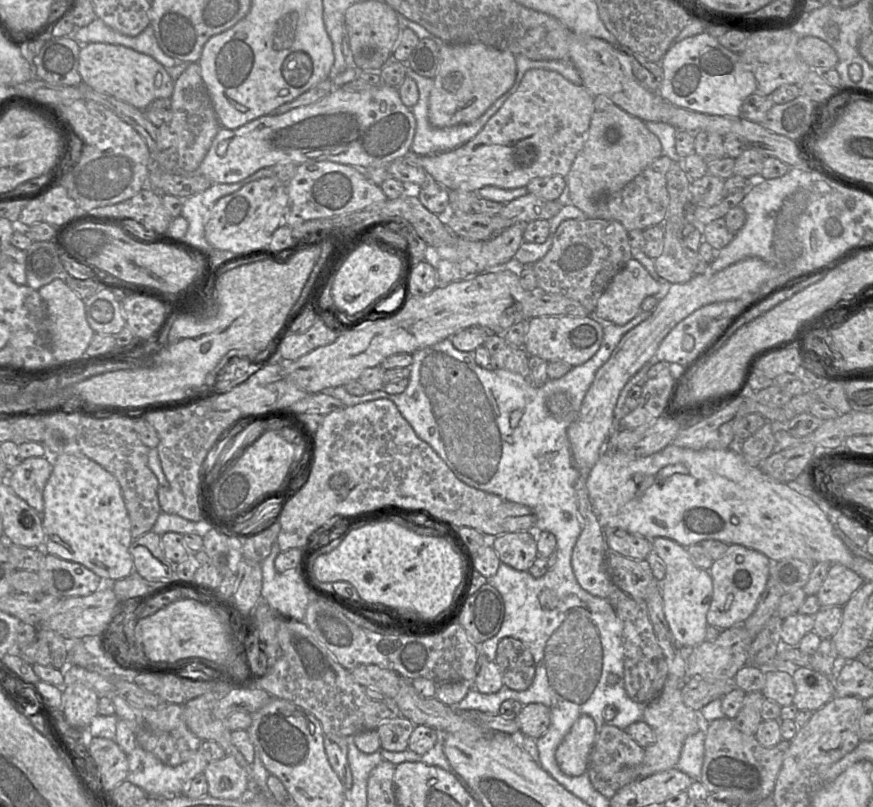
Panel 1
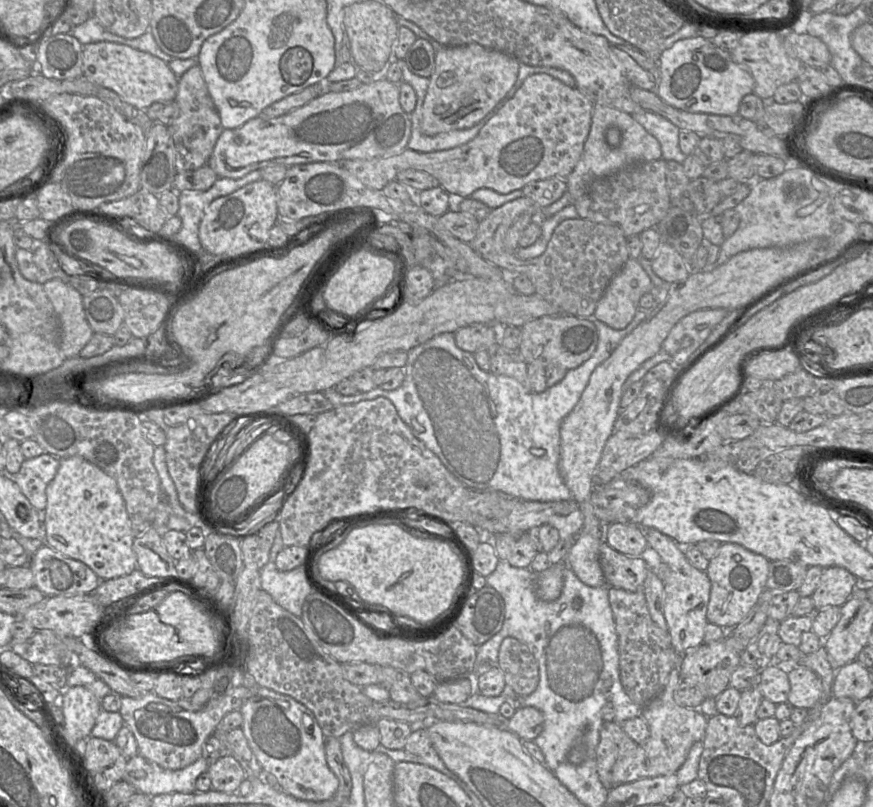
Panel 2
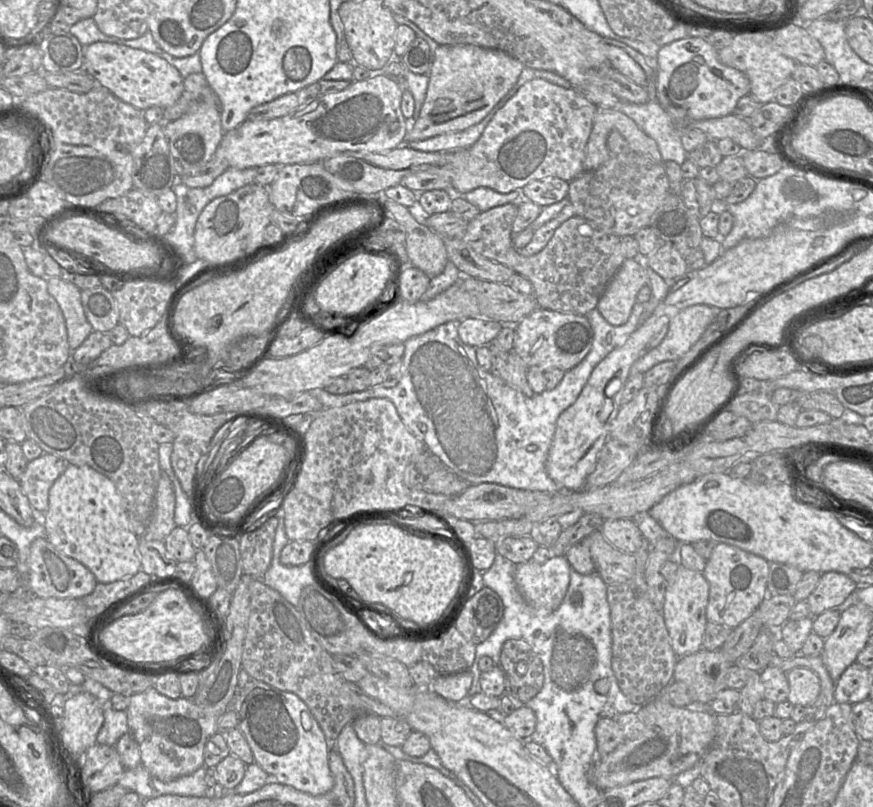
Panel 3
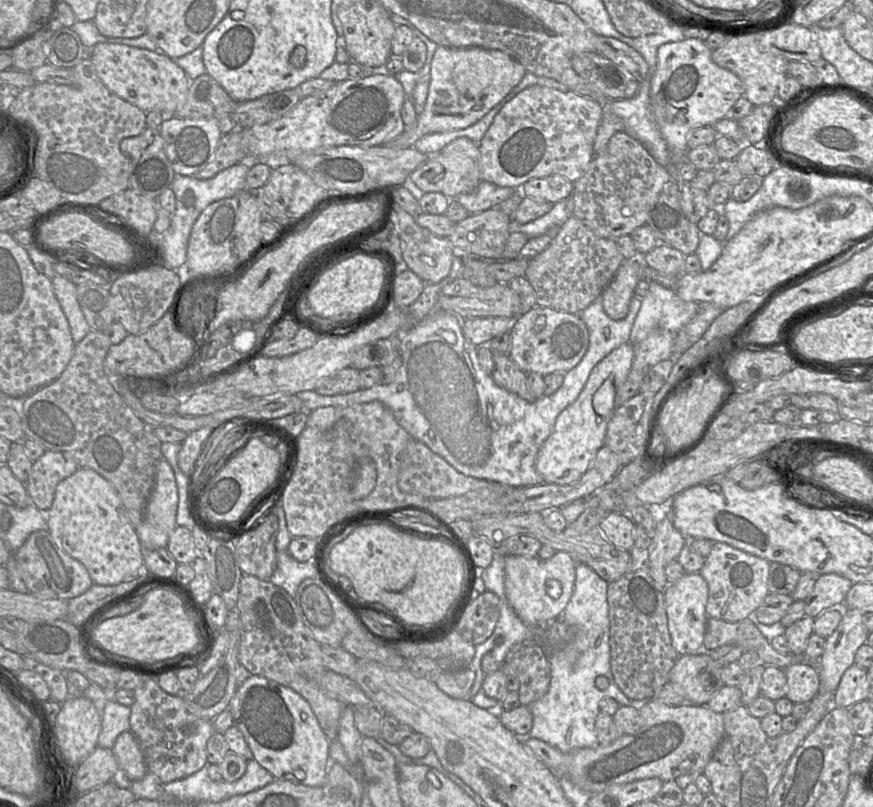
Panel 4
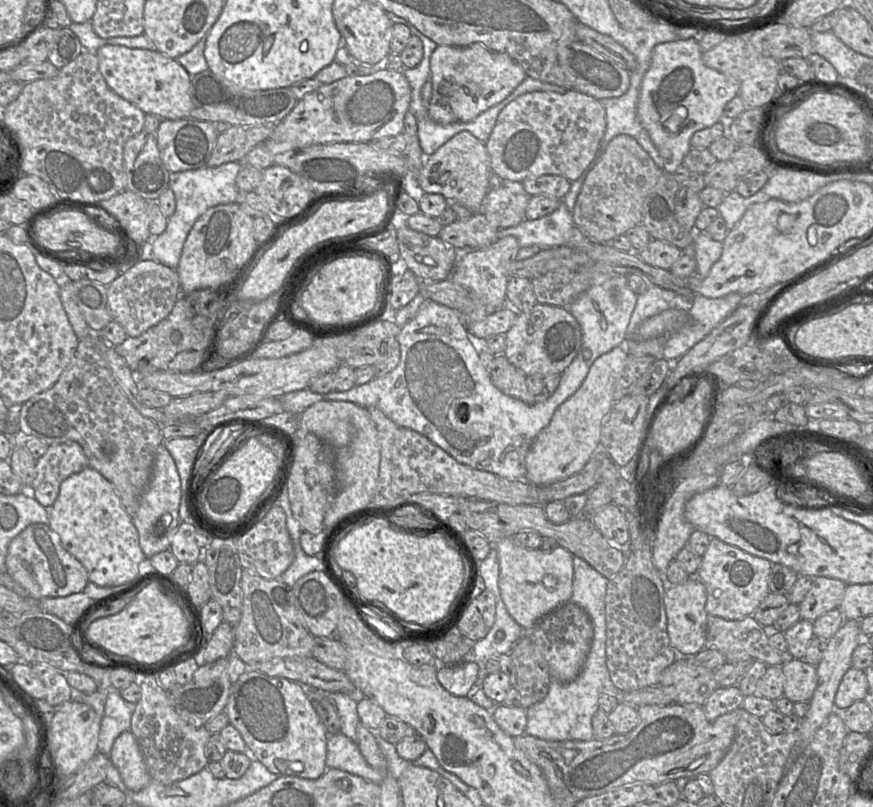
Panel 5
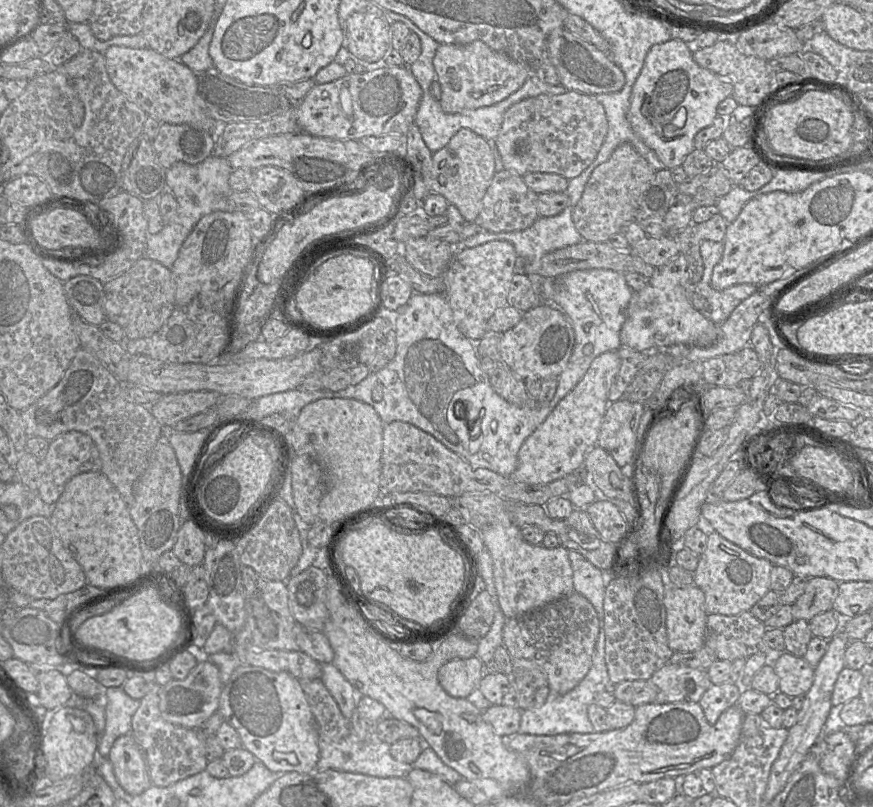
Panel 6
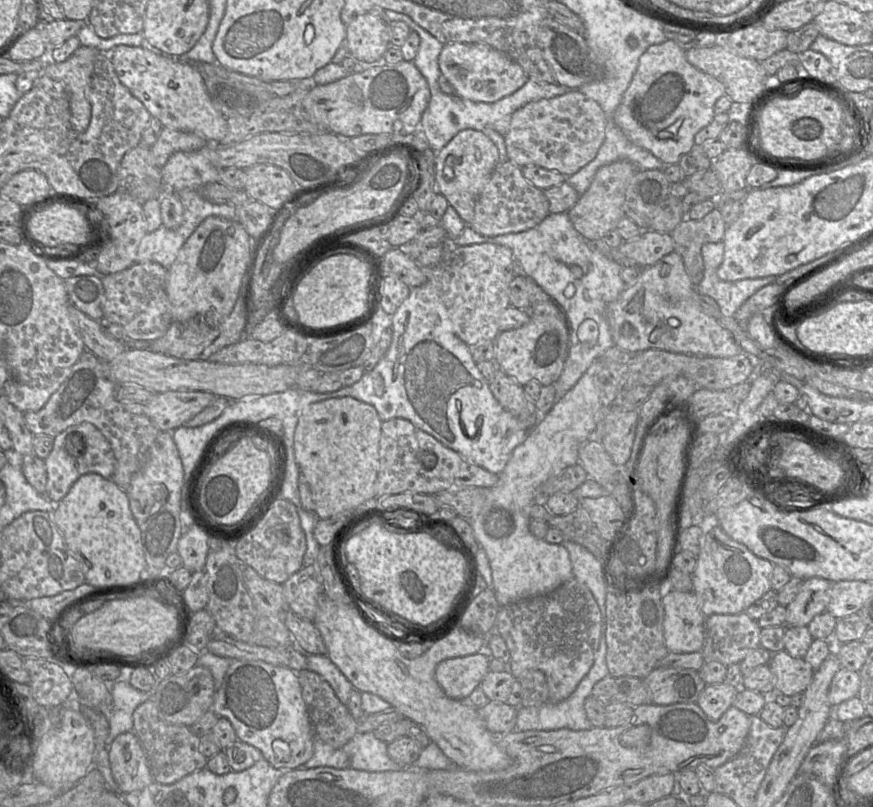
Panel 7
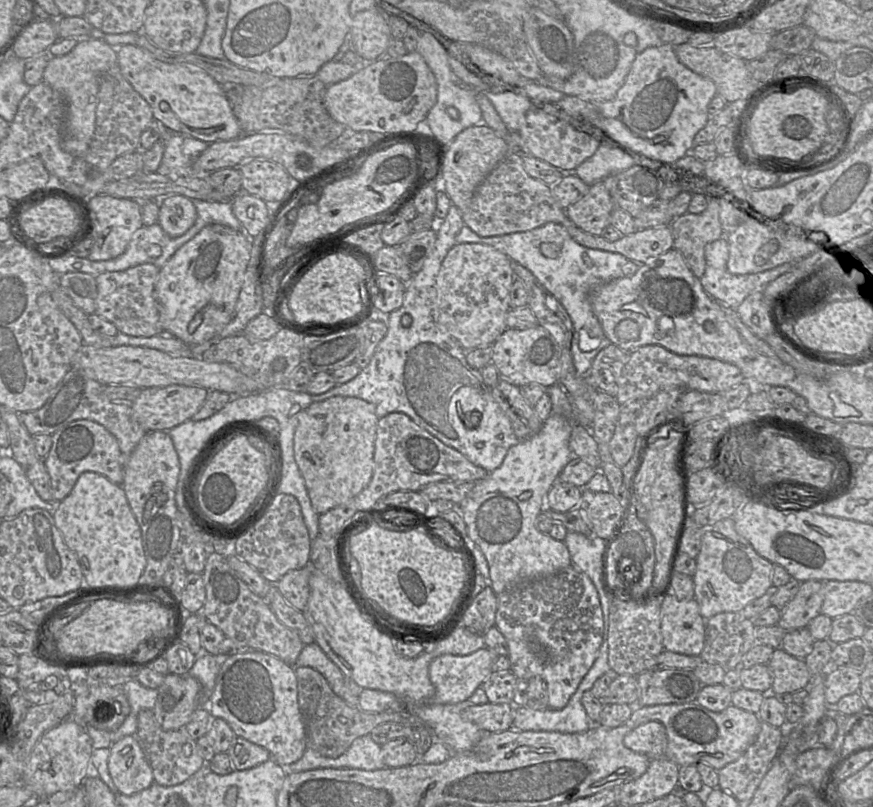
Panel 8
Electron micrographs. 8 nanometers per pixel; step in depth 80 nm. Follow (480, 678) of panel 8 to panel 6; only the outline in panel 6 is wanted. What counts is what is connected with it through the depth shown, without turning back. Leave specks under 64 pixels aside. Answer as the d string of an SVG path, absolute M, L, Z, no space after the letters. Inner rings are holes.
M476 655L467 659L449 660L439 668L438 681L449 695L467 698L479 686L484 665Z

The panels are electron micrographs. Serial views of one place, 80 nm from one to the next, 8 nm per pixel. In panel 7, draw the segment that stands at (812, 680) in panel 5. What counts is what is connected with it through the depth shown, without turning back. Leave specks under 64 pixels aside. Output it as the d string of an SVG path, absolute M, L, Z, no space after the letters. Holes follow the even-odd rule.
M784 649L772 654L769 667L775 675L775 691L787 696L804 693L815 672L804 658L794 658Z

